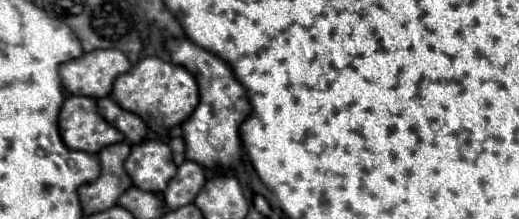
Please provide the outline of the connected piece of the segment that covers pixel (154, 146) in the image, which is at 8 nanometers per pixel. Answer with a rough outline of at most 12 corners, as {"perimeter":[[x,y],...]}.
{"perimeter":[[169,144],[131,146],[125,170],[133,184],[163,192],[177,172]]}

